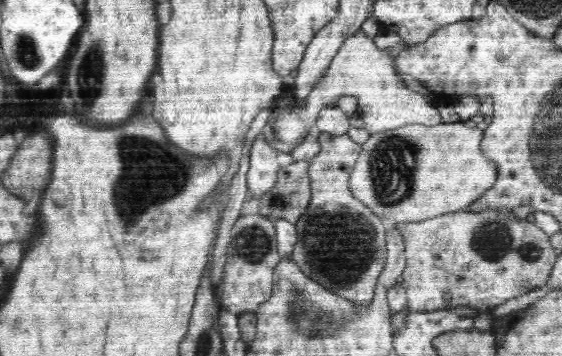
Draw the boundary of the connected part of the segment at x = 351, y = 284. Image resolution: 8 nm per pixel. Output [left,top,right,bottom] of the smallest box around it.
[291,132,388,309]

